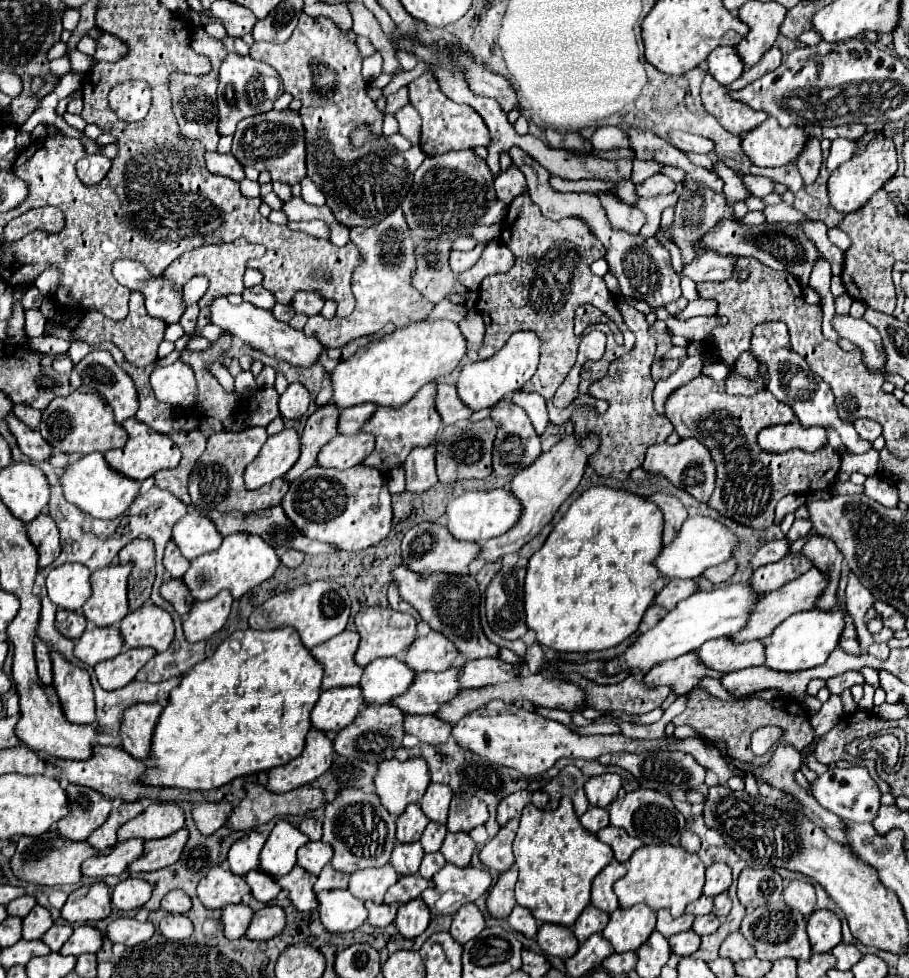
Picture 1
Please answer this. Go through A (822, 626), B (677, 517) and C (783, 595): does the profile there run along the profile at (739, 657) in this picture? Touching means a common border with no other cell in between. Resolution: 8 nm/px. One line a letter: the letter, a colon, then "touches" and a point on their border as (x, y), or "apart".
A: touches (764, 652)
B: apart
C: touches (742, 642)

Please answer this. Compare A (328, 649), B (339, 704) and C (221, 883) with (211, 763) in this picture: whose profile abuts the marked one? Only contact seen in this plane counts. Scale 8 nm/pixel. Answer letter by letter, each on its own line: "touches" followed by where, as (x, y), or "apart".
A: touches (321, 667)
B: touches (312, 710)
C: apart

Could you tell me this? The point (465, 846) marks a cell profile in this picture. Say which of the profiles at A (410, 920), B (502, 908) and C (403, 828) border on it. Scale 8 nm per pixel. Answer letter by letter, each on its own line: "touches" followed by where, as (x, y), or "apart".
A: apart
B: apart
C: apart

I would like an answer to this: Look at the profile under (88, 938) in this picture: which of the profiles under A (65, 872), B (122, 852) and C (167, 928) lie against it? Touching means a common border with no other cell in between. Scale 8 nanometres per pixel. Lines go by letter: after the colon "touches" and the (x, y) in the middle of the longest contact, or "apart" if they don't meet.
A: apart
B: apart
C: apart

